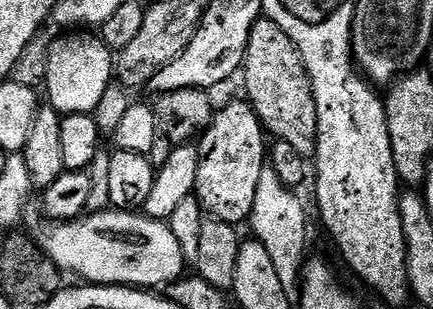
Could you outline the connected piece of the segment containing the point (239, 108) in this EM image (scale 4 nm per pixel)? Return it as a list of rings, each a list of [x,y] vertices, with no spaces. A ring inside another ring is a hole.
[[[244,99],[233,100],[226,108],[218,107],[199,140],[199,174],[195,174],[193,191],[201,204],[202,213],[214,220],[222,220],[234,226],[241,226],[248,221],[255,205],[255,194],[259,185],[259,176],[267,166],[267,133],[261,127],[261,120],[253,108]]]

